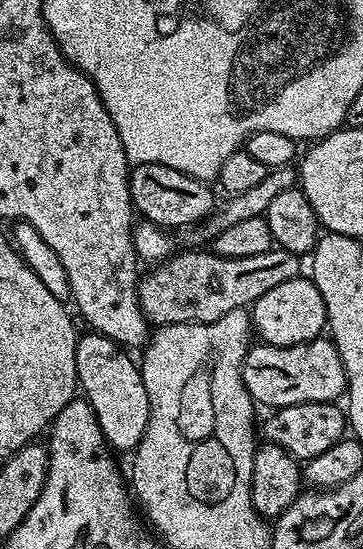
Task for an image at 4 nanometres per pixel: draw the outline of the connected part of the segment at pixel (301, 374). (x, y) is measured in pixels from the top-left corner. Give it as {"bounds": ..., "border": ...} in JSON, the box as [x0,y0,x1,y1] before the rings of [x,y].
{"bounds":[243,337,347,409],"border":[[[327,337],[288,347],[252,346],[243,362],[243,380],[256,404],[263,406],[264,403],[267,409],[302,403],[330,403],[347,390],[347,370],[339,350]]]}

